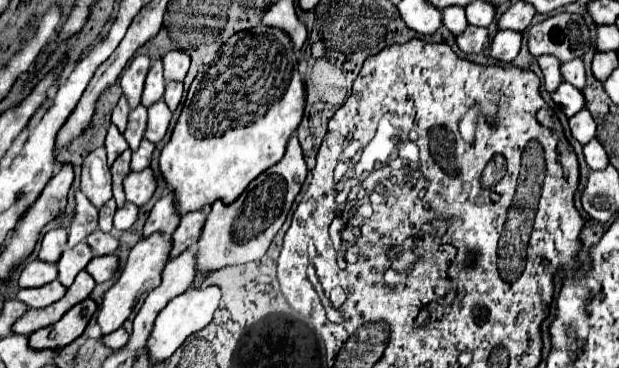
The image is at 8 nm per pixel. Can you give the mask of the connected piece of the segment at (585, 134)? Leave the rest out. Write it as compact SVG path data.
M584 108L576 116L570 118L570 130L578 142L586 144L588 140L592 140L596 136L596 122L594 122L592 114Z

